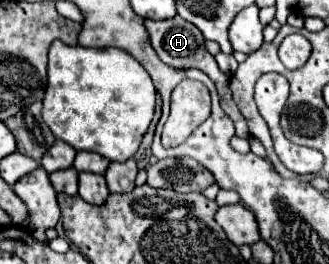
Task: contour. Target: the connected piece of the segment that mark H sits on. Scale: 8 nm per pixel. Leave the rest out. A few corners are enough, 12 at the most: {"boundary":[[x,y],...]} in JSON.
{"boundary":[[180,16],[146,20],[152,48],[174,68],[198,68],[216,84],[220,104],[248,138],[232,100],[230,76],[206,50],[202,32]]}

